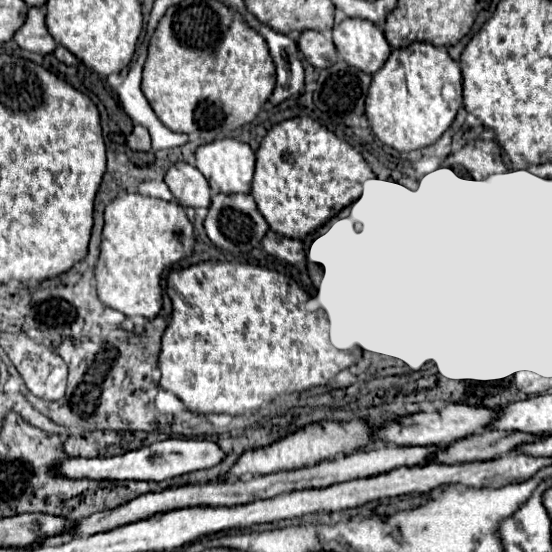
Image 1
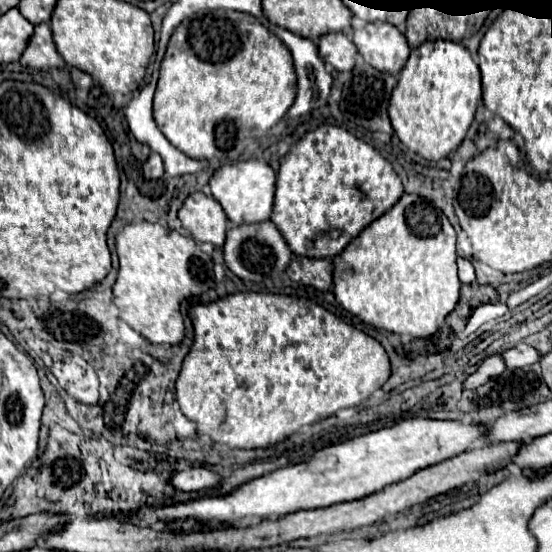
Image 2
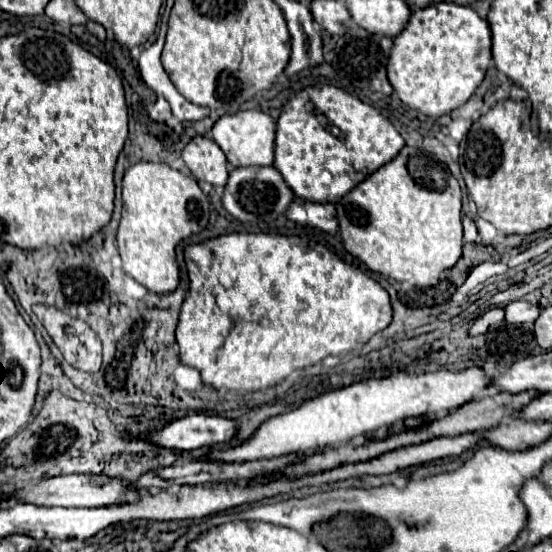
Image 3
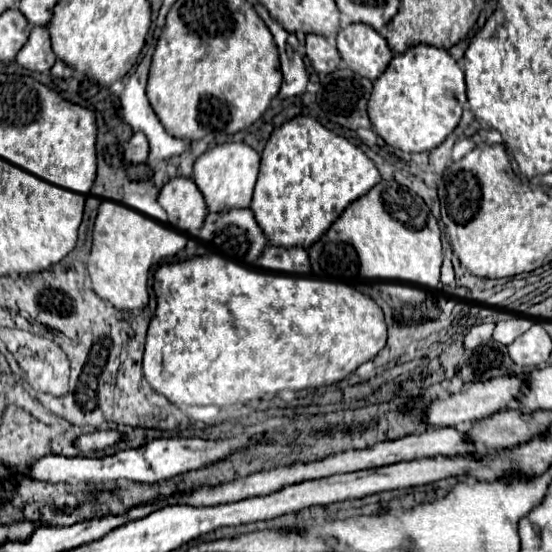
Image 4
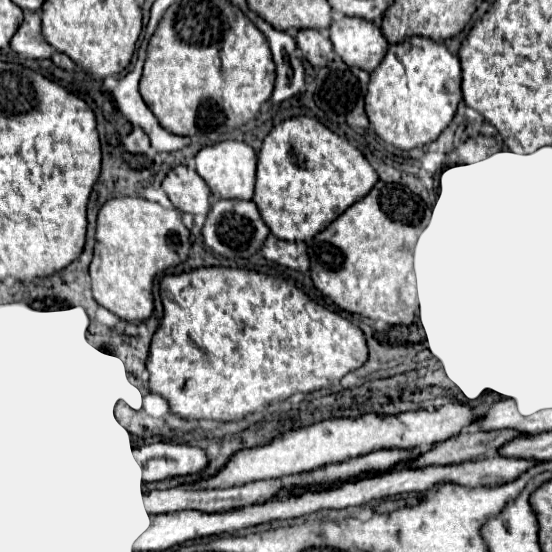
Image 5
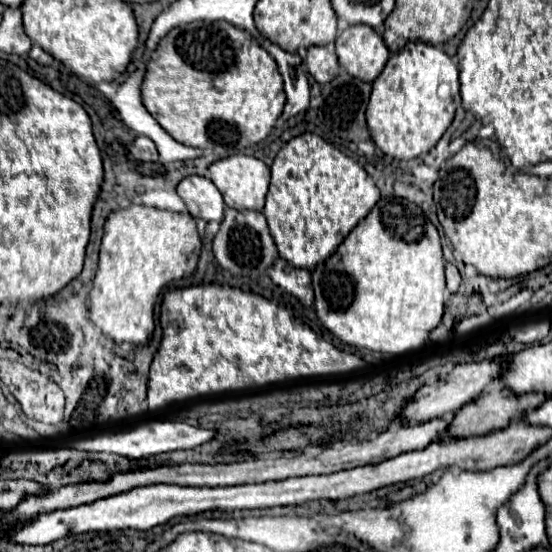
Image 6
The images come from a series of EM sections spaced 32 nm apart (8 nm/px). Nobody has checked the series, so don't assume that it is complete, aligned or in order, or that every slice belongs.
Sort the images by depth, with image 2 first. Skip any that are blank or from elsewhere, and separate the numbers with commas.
2, 3, 5, 1, 6, 4

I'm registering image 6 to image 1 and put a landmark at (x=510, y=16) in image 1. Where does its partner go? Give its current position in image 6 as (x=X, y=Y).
(x=502, y=7)

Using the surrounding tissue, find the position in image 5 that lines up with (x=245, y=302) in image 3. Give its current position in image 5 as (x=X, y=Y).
(x=218, y=335)

